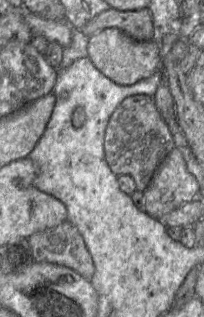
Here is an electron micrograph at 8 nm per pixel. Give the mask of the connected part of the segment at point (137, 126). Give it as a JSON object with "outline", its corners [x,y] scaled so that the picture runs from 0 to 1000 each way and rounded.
{"outline":[[[740,303],[618,309],[534,375],[510,435],[515,502],[564,552],[632,552],[657,565],[667,603],[721,596],[770,530],[853,467],[848,429]]]}

